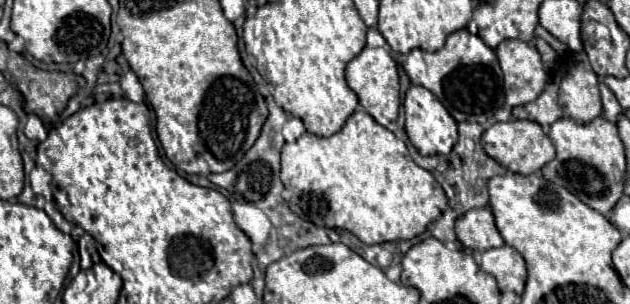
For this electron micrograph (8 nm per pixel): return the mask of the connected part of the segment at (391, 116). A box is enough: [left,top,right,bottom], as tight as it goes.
[346,47,400,125]

